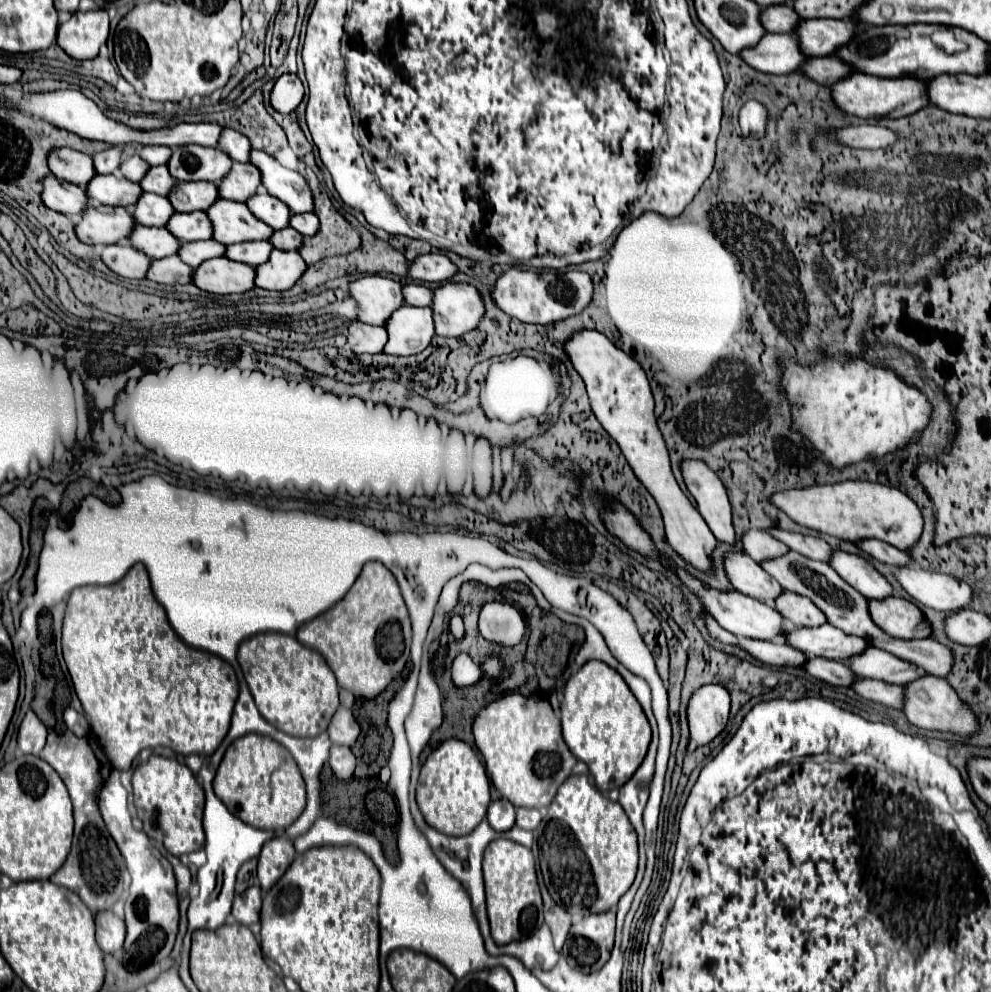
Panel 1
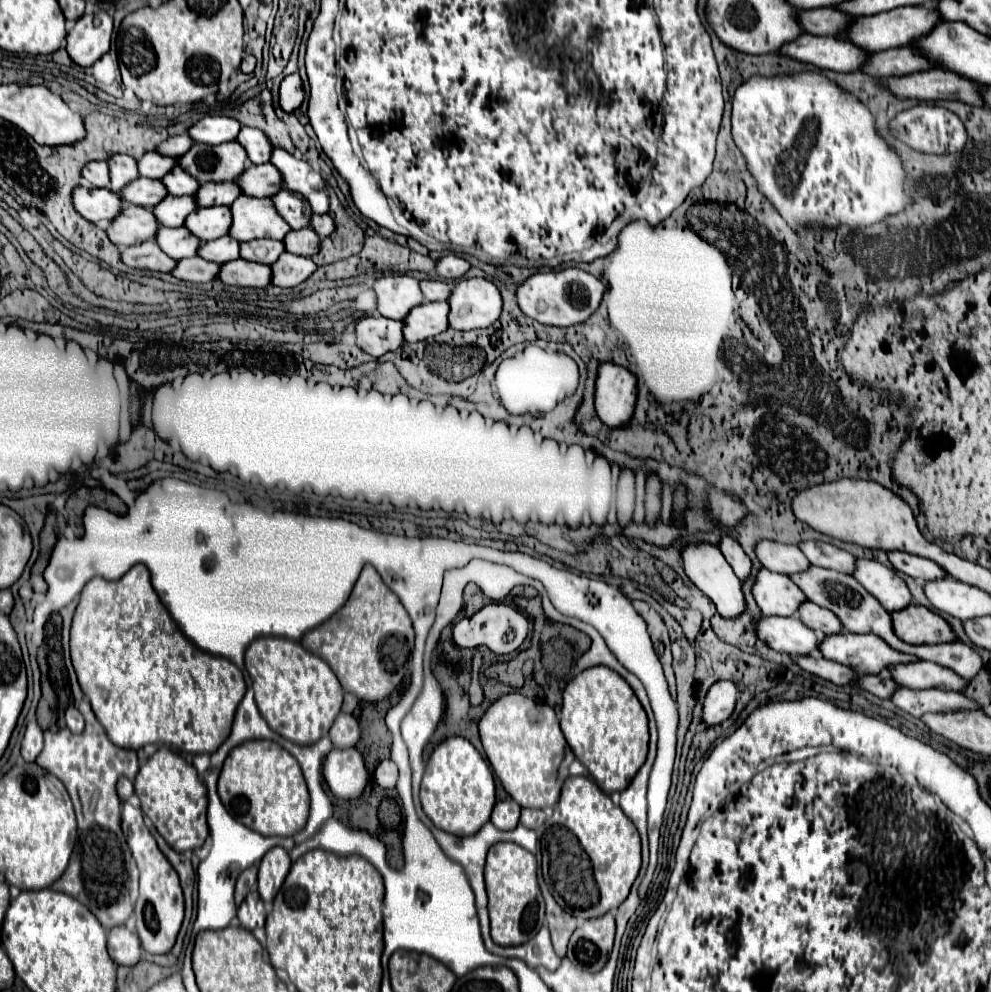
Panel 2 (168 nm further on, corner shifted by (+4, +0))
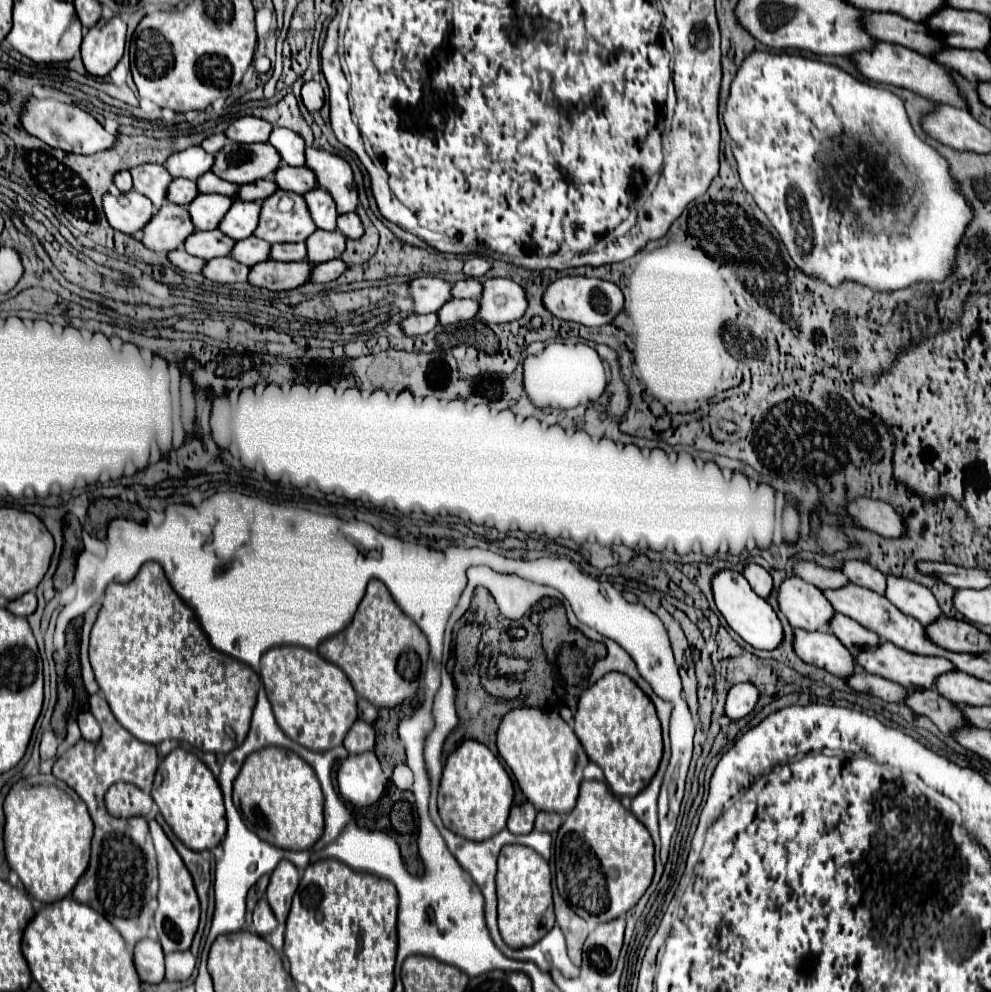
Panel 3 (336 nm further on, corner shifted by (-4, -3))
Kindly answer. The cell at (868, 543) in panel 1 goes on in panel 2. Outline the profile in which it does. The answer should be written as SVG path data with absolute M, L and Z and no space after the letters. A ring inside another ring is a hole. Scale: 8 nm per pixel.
M889 551L889 561L893 563L893 567L897 571L901 571L913 579L919 579L919 581L933 581L933 579L947 577L947 571L943 567L939 567L935 561L905 553L905 551Z

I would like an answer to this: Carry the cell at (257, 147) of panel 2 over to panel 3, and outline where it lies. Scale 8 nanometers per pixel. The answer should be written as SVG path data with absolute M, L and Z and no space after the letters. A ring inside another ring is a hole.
M273 128L267 142L271 142L271 146L277 148L283 164L287 164L287 166L305 164L305 156L303 156L305 144L303 144L303 138L297 136L295 132L291 132L287 128Z

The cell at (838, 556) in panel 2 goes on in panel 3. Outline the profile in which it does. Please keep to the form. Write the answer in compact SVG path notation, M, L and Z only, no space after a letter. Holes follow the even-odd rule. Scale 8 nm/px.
M845 560L841 566L841 572L845 572L845 576L859 586L865 586L873 592L883 594L885 592L885 576L883 572L871 568L871 564L861 562L861 560Z

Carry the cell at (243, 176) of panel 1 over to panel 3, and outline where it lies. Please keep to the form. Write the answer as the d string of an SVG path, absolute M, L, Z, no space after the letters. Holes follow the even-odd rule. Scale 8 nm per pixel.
M279 166L273 174L273 180L275 180L279 190L297 192L297 194L305 194L307 190L311 190L315 186L315 176L305 166L301 166L301 168Z

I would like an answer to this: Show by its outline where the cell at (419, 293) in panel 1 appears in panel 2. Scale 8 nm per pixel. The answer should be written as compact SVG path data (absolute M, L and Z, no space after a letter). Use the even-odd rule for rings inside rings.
M421 281L421 289L427 301L447 301L453 287L445 281Z

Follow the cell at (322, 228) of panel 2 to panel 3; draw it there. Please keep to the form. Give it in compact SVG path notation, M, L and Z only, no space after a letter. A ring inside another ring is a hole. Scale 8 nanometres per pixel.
M355 212L341 214L337 218L337 230L343 232L343 236L347 236L347 238L363 236L363 226L361 226L361 220L359 220L359 216Z

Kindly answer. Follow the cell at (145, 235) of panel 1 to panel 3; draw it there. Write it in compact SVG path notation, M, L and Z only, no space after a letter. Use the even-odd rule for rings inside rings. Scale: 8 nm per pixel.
M209 230L209 232L193 232L185 240L185 250L191 252L191 256L199 256L203 260L211 260L215 256L227 256L229 250L233 248L235 240L225 236L219 230Z

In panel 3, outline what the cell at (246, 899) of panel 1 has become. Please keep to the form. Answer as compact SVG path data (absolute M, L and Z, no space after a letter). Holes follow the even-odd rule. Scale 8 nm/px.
M259 900L257 906L255 906L255 912L253 912L253 926L257 930L259 936L265 936L265 934L271 934L275 928L277 928L277 920L273 916L273 910L271 906L267 904L267 900Z

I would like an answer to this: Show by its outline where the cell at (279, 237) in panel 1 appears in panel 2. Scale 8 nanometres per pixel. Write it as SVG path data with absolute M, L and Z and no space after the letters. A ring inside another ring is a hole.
M309 227L301 231L291 231L283 241L289 253L303 255L303 257L311 257L321 249L321 237Z

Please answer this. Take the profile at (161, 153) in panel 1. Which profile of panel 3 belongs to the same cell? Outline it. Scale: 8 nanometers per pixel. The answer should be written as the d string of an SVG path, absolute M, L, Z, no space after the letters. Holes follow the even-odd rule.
M213 134L213 136L205 138L199 146L203 146L203 150L215 154L215 152L219 152L219 148L223 148L225 142L227 142L227 136L223 136L223 134Z

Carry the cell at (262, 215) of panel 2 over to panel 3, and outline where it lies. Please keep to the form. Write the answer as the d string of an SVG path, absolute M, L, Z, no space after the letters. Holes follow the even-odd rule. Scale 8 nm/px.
M277 190L261 204L263 204L263 208L259 214L259 224L253 234L261 240L267 240L269 244L273 244L273 242L305 242L307 236L311 236L317 230L317 226L313 224L311 216L309 216L303 196L299 196L295 192ZM285 194L289 194L289 198L293 200L293 210L279 212L277 202Z

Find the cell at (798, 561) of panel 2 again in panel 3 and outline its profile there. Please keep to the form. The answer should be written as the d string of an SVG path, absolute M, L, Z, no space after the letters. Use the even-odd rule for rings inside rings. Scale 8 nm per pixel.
M797 560L793 564L793 572L795 576L799 576L801 580L825 590L825 588L841 588L845 586L849 580L843 576L843 572L833 570L833 568L825 568L817 562L809 562L809 560Z

